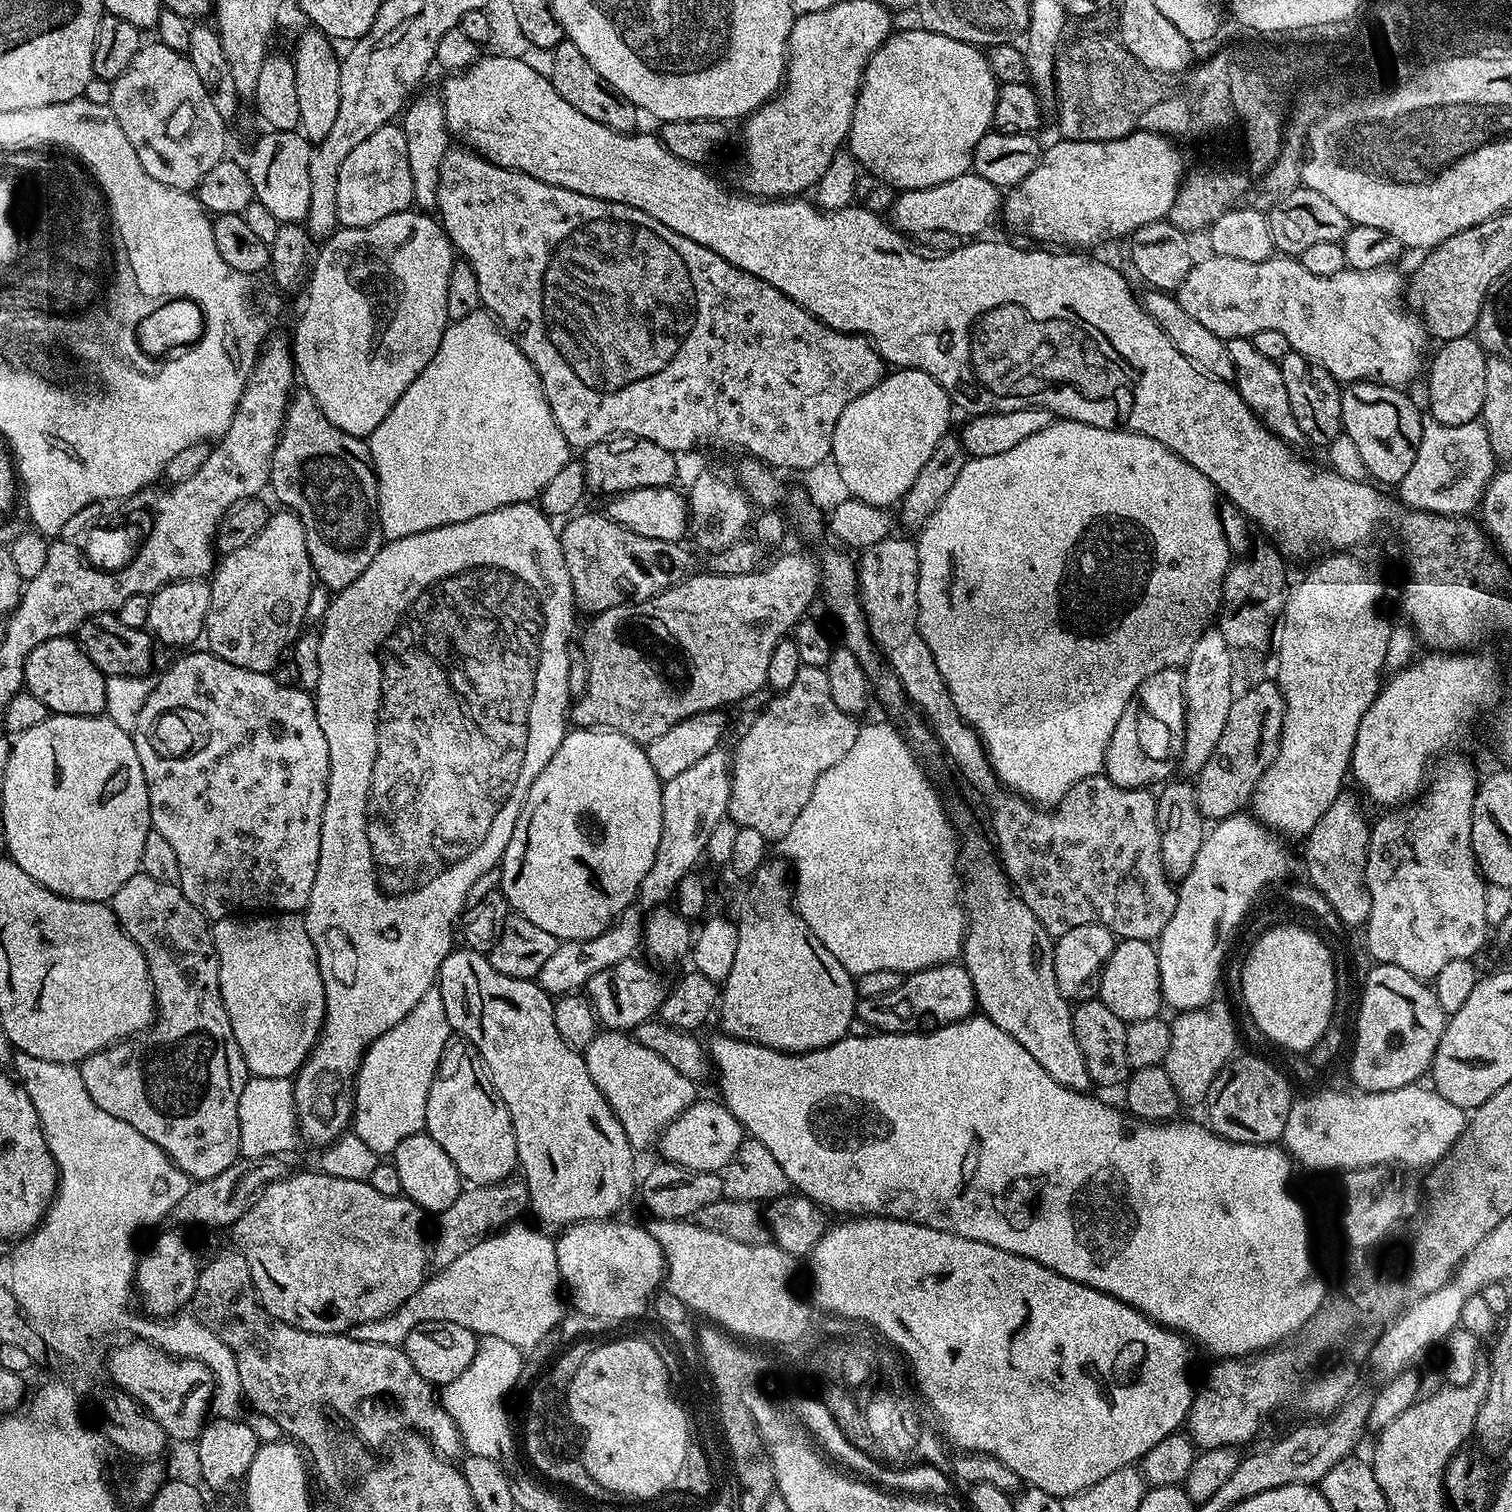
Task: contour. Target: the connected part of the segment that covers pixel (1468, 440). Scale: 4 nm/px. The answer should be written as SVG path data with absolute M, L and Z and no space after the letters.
M1428 418L1422 426L1422 442L1414 458L1414 466L1406 470L1406 478L1398 485L1398 500L1401 505L1414 512L1433 512L1439 516L1463 516L1475 513L1480 507L1484 487L1492 481L1497 471L1498 461L1492 453L1490 438L1483 423L1473 422L1462 426L1446 426L1442 422Z

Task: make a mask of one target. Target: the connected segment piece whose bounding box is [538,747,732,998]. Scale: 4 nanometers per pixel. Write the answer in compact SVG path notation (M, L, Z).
M723 747L714 749L706 758L694 762L690 770L663 781L662 784L662 838L658 838L658 854L654 854L654 866L650 874L642 878L640 889L636 892L635 906L629 906L605 932L585 940L566 940L557 943L554 954L542 966L538 983L544 992L555 998L565 994L576 994L588 985L594 974L609 972L618 962L631 960L637 955L636 947L641 947L642 933L646 928L643 910L656 910L667 900L673 899L676 887L684 875L693 871L695 865L707 853L710 834L714 826L726 819L728 799L730 798L730 756Z

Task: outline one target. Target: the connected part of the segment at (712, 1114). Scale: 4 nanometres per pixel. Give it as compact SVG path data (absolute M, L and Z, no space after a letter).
M715 1099L703 1100L691 1104L680 1117L665 1126L660 1133L658 1149L669 1164L677 1164L695 1172L723 1173L730 1158L738 1154L738 1146L742 1146L746 1133L738 1118L730 1114L727 1104Z

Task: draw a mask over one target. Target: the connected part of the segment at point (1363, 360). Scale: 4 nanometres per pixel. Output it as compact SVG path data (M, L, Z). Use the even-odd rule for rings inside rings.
M1208 254L1205 260L1197 259L1193 263L1190 274L1186 274L1180 287L1175 289L1174 295L1176 301L1182 306L1182 310L1186 310L1186 314L1190 314L1190 318L1202 322L1202 326L1206 326L1206 330L1218 334L1224 340L1230 341L1239 336L1251 338L1254 334L1258 334L1258 330L1278 330L1286 337L1286 342L1290 342L1292 351L1302 354L1310 362L1322 366L1335 380L1339 380L1345 385L1355 384L1358 380L1373 380L1379 384L1389 384L1392 388L1404 388L1419 372L1421 375L1425 371L1424 340L1426 341L1426 329L1424 321L1415 311L1407 310L1408 312L1404 312L1404 308L1406 309L1406 280L1405 277L1400 277L1394 269L1395 267L1385 266L1369 272L1356 272L1350 267L1345 267L1344 271L1338 274L1319 276L1318 274L1310 274L1310 270L1306 270L1306 266L1302 266L1299 259L1289 258L1283 254L1262 262L1242 262L1238 258Z

